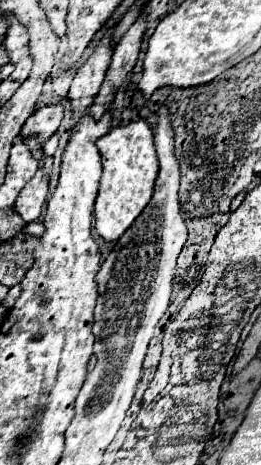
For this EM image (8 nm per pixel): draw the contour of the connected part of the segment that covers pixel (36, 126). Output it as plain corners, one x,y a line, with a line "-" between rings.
49,104
43,108
37,108
27,122
23,124
21,134
29,136
29,134
39,134
41,144
59,128
63,120
63,104

